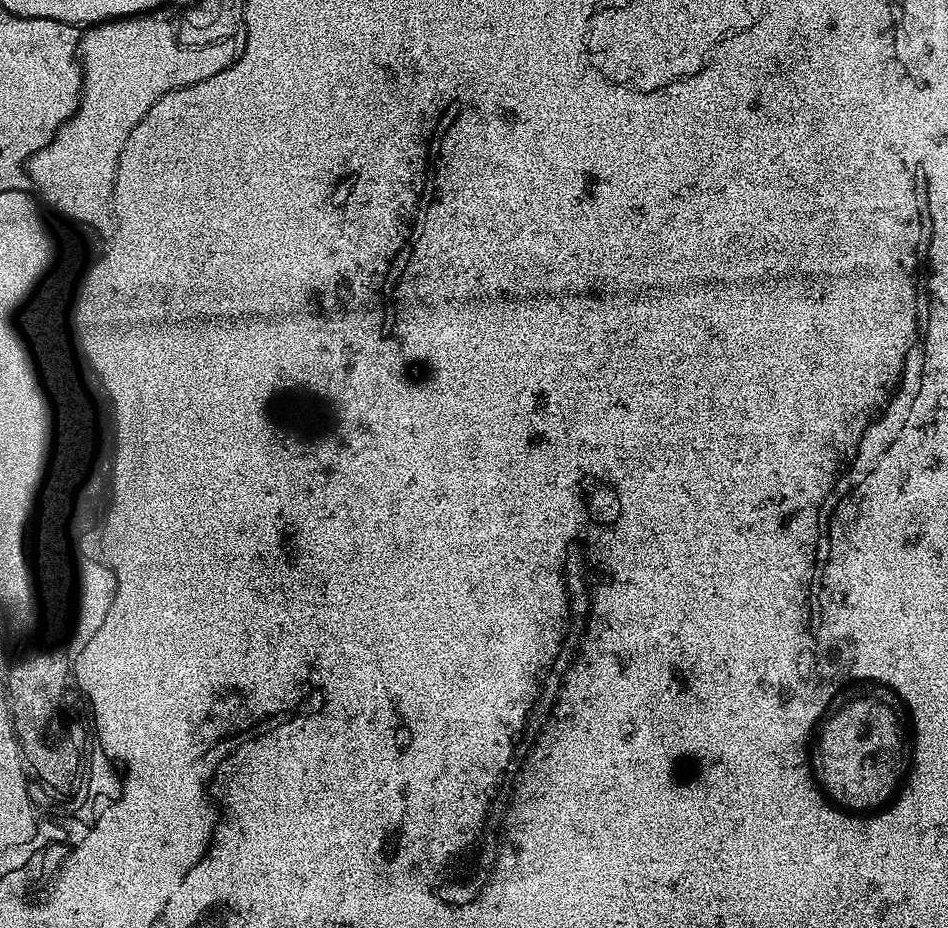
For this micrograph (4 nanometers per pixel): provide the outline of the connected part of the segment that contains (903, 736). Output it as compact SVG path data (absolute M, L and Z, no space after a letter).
M847 676L844 679L844 816L847 820L876 820L879 816L888 816L888 812L892 812L892 808L900 804L900 798L906 791L906 782L912 776L916 744L920 744L920 740L916 737L916 716L912 716L912 704L900 698L900 691L892 688L888 680L876 680L876 676Z

